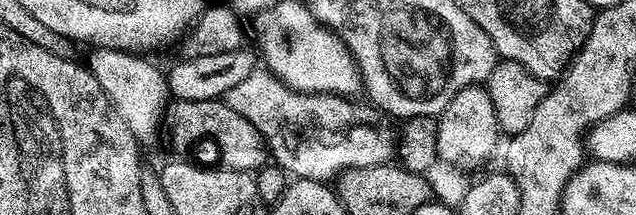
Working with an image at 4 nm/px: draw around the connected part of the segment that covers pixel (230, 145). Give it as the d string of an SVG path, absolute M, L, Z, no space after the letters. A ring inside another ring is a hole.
M221 99L176 100L167 115L167 131L168 127L169 139L177 151L187 150L196 139L213 139L218 153L221 154L222 168L256 173L266 166L267 144L263 136L257 132L255 125L251 125L251 121L247 121L247 117L239 117L239 113L235 113L235 109L231 109L231 105Z

